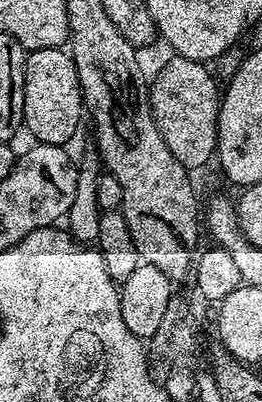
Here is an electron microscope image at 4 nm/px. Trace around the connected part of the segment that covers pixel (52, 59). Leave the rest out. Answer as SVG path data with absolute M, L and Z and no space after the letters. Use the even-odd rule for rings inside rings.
M60 47L30 51L25 57L25 80L23 81L23 124L39 143L50 143L56 147L68 144L68 139L83 123L83 104L79 73L68 50Z

